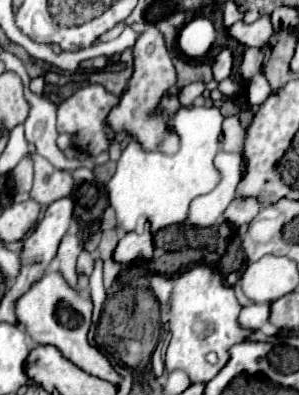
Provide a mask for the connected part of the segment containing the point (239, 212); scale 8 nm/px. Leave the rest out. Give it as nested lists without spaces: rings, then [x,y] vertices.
[[[235,198],[227,210],[225,210],[225,220],[231,222],[233,226],[243,226],[249,224],[259,210],[259,202],[253,198]]]

